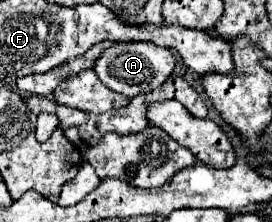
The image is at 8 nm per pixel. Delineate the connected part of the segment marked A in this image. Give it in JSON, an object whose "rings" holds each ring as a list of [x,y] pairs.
{"rings":[[[118,42],[104,50],[104,54],[98,58],[94,70],[98,78],[114,92],[120,92],[128,98],[144,92],[152,92],[154,88],[162,86],[174,72],[174,56],[168,48],[160,48],[152,42]]]}

